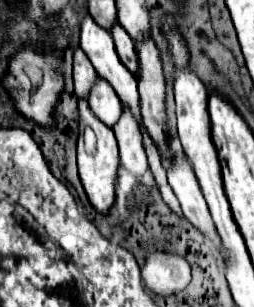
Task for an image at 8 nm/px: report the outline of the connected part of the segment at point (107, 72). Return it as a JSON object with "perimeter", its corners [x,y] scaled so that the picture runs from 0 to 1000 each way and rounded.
{"perimeter":[[[354,52],[323,65],[323,104],[315,104],[315,150],[354,189],[362,215],[378,221],[386,248],[425,261],[441,274],[449,300],[480,326],[480,339],[504,339],[520,365],[535,365],[535,391],[551,391],[551,313],[535,287],[535,254],[504,235],[504,221],[472,202],[441,111],[409,91],[394,91]]]}

